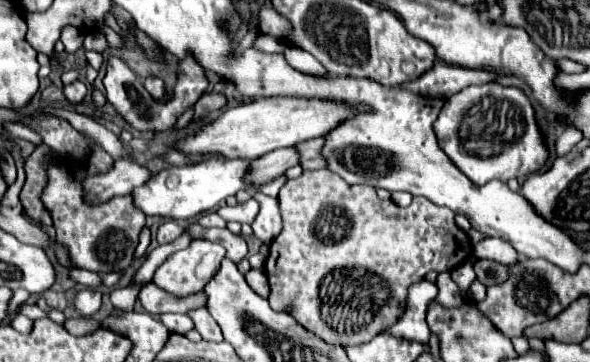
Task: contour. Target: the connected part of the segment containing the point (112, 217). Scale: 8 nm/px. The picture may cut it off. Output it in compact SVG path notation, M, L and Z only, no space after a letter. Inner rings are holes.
M62 160L62 164L50 168L50 178L42 194L42 202L52 212L58 242L68 246L70 258L78 268L106 274L120 272L130 266L138 246L138 234L146 226L146 216L132 206L130 196L116 196L96 206L86 204L82 200L78 176L74 176L68 162Z

